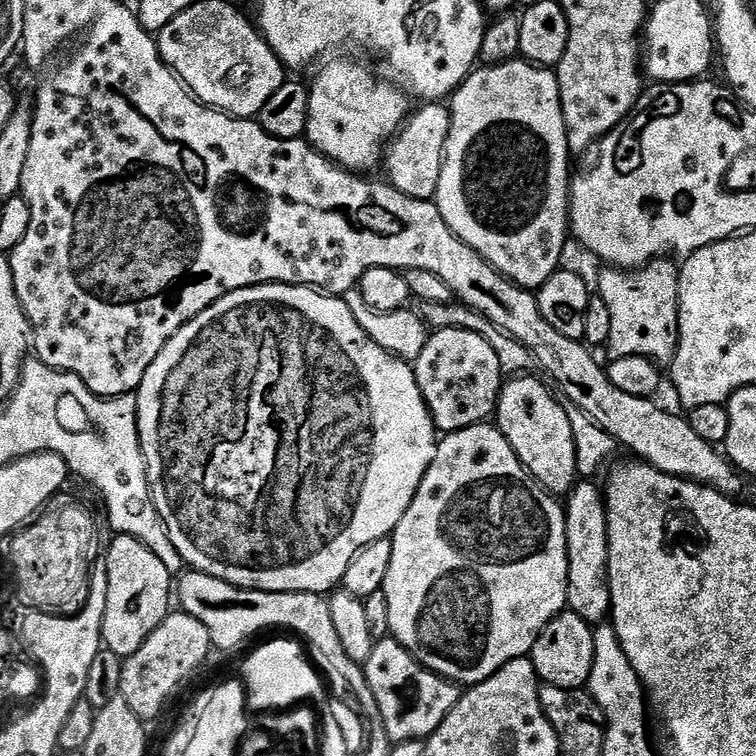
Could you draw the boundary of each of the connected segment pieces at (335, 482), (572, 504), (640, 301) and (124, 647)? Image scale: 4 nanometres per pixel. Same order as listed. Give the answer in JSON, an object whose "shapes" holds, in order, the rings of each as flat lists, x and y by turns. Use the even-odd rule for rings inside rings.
{"shapes":[[[255,284,253,288,239,288,186,322,186,326,164,343,158,358,150,362,142,378,136,396,136,425,148,467,152,501,185,565,197,572,208,572,209,556,225,564,222,576,229,584,253,588,255,592,331,593,343,581,350,558,362,546,383,536,391,537,395,532,434,458,438,443,438,429,420,393,413,365,372,340,356,324,354,314,341,297,298,284]],[[580,482,568,493,563,505,566,522,566,546,568,547,568,602,567,607,578,618,593,626,609,619,612,610,612,595,608,585,608,509,603,491,595,488,595,483]],[[653,262,635,270,608,270,600,276,599,299,610,310,610,338,607,351,617,356,646,356,657,365,671,365,680,341,680,274,677,265]],[[123,534,108,548,108,557,102,560,102,571,106,574,106,610,100,627,103,647,114,650,126,658,150,638,154,630,170,615,168,603,174,600,174,573,147,548,141,540]]]}

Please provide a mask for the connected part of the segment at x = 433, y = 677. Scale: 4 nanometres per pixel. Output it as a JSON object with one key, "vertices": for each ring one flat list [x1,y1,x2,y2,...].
{"vertices":[[391,638,375,641,370,658,362,667,392,744,432,736,462,695,461,689,453,681,423,668,399,642]]}

